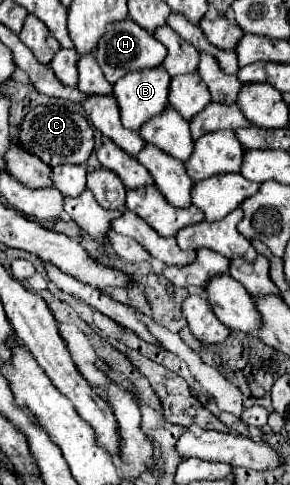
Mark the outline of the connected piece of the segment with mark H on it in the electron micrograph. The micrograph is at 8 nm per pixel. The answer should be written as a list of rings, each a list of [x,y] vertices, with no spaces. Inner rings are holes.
[[[122,19],[122,21],[112,21],[106,25],[106,33],[98,39],[94,57],[98,65],[102,67],[106,81],[114,85],[120,77],[124,77],[126,73],[132,73],[134,69],[146,69],[146,65],[162,65],[166,57],[166,47],[158,39],[154,39],[152,33],[142,29],[132,19]]]

